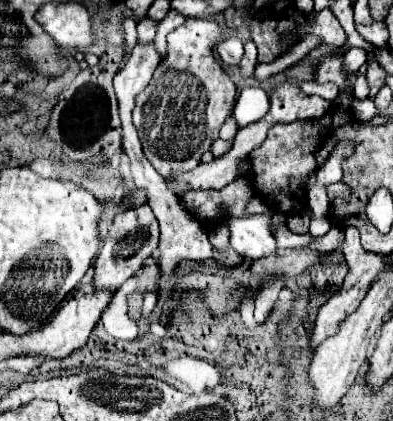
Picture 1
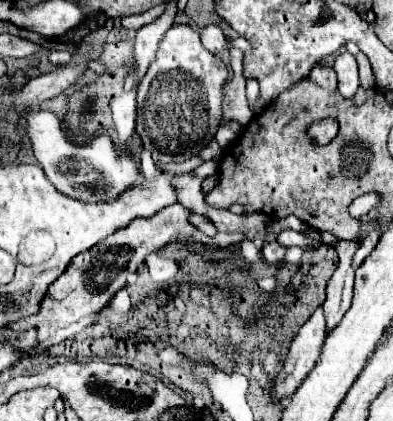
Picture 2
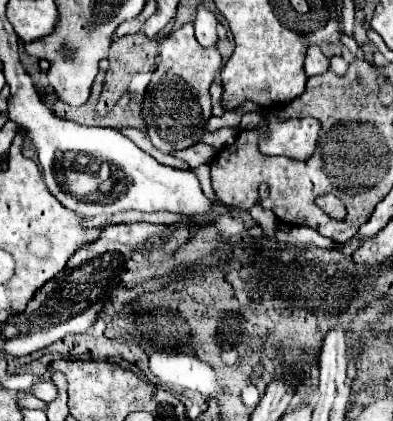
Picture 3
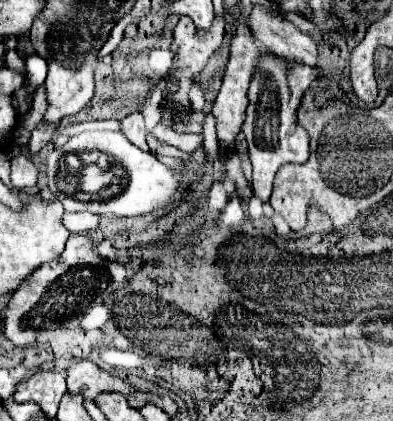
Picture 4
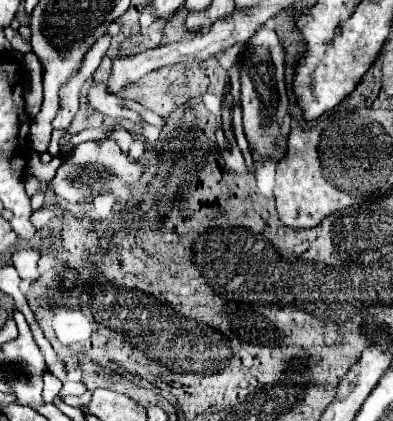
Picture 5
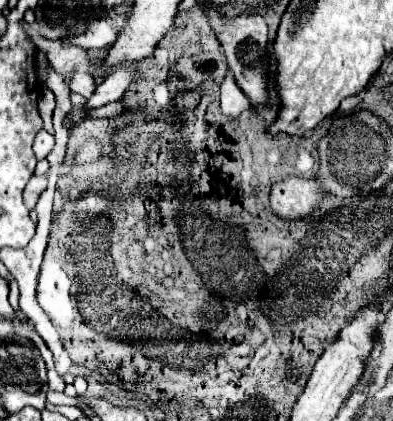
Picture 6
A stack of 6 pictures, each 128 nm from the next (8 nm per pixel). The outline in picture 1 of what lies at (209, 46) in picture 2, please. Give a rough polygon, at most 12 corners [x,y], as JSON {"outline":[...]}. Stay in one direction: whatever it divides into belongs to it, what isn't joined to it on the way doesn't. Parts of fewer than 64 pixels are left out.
{"outline":[[222,40],[216,50],[230,68],[240,66],[242,40]]}

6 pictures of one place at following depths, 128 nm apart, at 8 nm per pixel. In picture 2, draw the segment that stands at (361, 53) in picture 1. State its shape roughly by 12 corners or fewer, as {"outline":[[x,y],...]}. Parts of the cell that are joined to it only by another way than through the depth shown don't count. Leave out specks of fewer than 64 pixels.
{"outline":[[350,52],[338,54],[333,69],[338,91],[352,98],[360,86]]}

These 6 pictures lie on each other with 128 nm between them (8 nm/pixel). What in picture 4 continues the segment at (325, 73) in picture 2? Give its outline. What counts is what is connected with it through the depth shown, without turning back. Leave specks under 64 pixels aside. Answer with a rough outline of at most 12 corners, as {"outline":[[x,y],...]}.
{"outline":[[256,8],[248,22],[272,54],[318,64],[316,42],[278,8]]}

